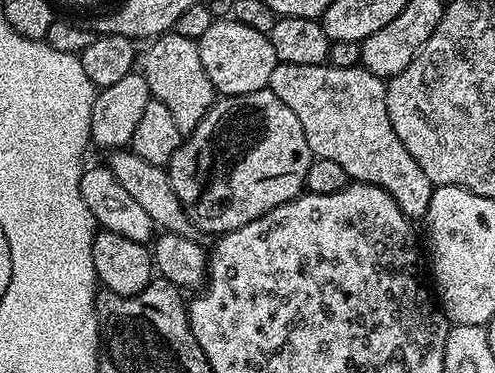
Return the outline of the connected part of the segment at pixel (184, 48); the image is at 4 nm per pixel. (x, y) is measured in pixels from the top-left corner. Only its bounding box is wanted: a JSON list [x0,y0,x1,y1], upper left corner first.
[140,32,216,135]

